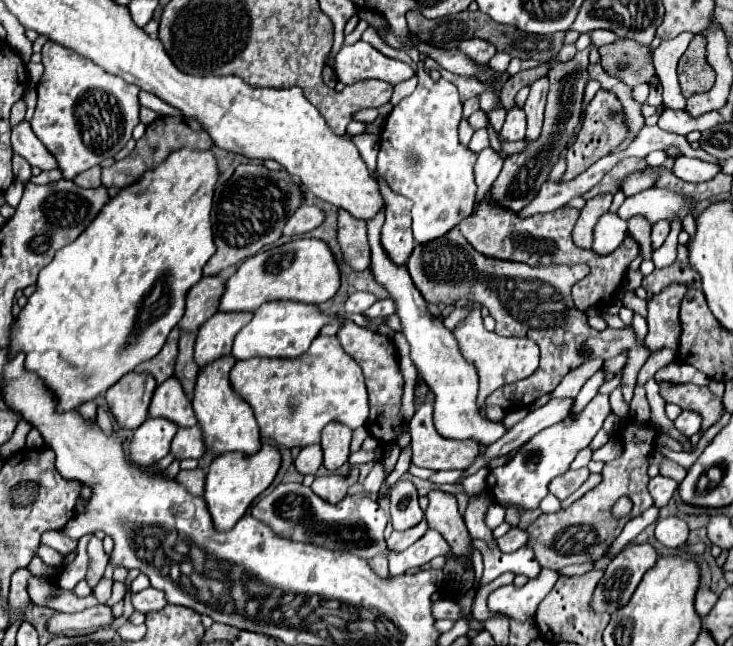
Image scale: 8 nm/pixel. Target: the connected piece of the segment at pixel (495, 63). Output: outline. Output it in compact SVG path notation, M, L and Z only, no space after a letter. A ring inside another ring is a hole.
M497 52L497 54L489 60L489 68L503 72L503 70L507 70L509 60L511 60L511 56L509 56L509 54L505 54L505 52Z

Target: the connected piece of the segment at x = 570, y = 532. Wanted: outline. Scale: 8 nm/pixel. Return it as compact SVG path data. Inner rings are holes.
M627 418L619 424L617 430L619 440L623 440L623 456L607 462L603 468L603 480L573 502L569 508L559 510L555 514L541 514L529 528L529 540L527 548L535 552L535 558L539 560L541 568L553 568L561 570L567 564L581 564L587 560L599 560L605 550L613 544L613 540L619 536L623 526L643 514L647 508L653 506L651 494L647 492L647 456L653 452L653 440L657 436L655 428L651 424L639 424L633 418ZM619 496L629 496L633 500L633 510L629 516L617 520L611 516L611 506Z

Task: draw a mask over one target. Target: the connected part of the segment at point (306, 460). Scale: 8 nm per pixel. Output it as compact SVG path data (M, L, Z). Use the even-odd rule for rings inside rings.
M311 444L309 448L303 448L295 460L295 466L301 474L315 474L322 463L323 451L319 444Z

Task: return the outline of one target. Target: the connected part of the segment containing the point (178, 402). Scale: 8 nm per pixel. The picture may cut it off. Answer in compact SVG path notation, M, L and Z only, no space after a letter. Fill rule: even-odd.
M173 376L157 386L149 406L149 416L167 418L179 428L191 428L197 424L191 408L191 400L185 396L179 380Z

